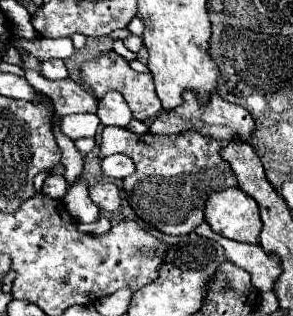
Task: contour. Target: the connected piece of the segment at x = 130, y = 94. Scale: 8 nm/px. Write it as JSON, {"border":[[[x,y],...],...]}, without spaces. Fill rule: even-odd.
{"border":[[[113,51],[101,55],[101,57],[95,59],[95,61],[85,63],[83,69],[81,69],[81,77],[83,77],[85,83],[93,89],[93,95],[99,97],[99,99],[101,99],[107,91],[111,91],[111,89],[121,91],[123,97],[125,97],[125,101],[129,103],[129,107],[131,107],[131,111],[133,111],[133,117],[135,117],[137,121],[147,121],[147,119],[155,117],[155,115],[163,109],[161,103],[159,103],[159,97],[157,97],[157,93],[155,93],[153,77],[151,77],[149,73],[137,73],[137,71],[133,71],[133,69],[129,67],[129,63],[127,63],[121,55],[117,55],[117,53],[113,53]]]}

